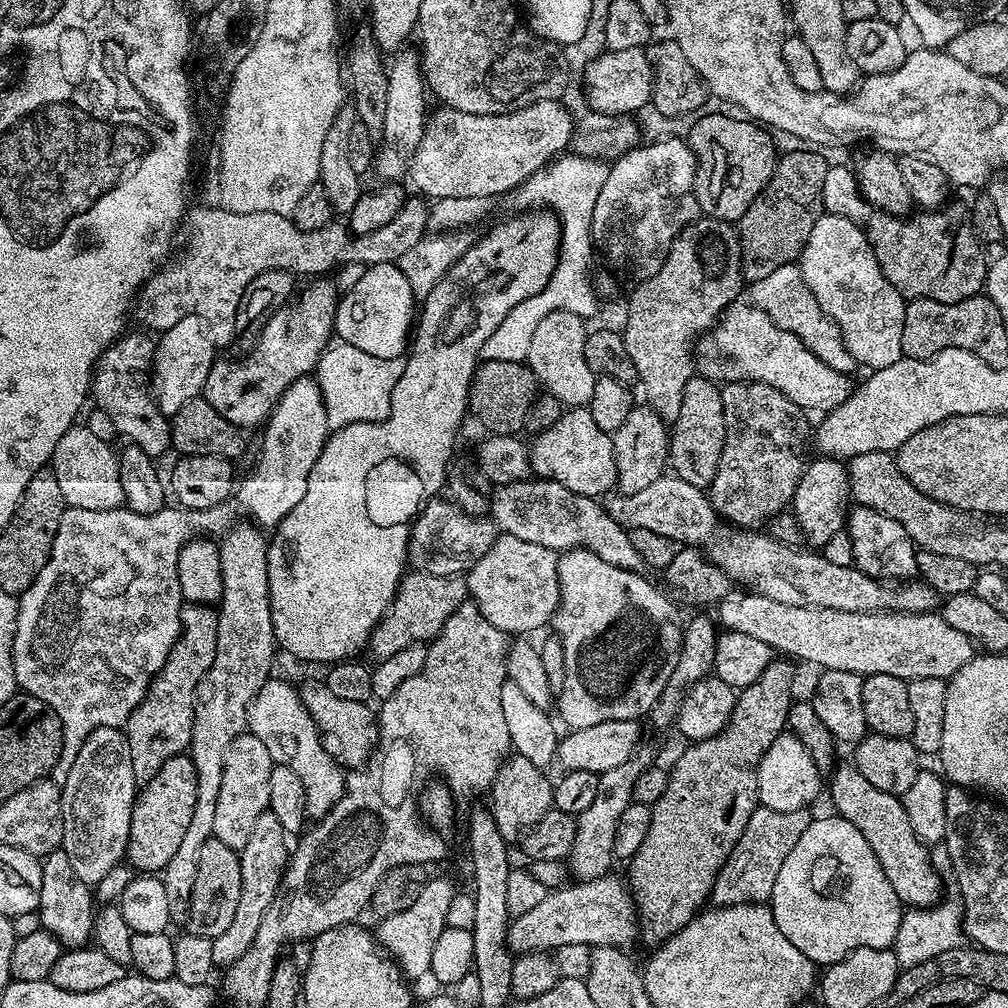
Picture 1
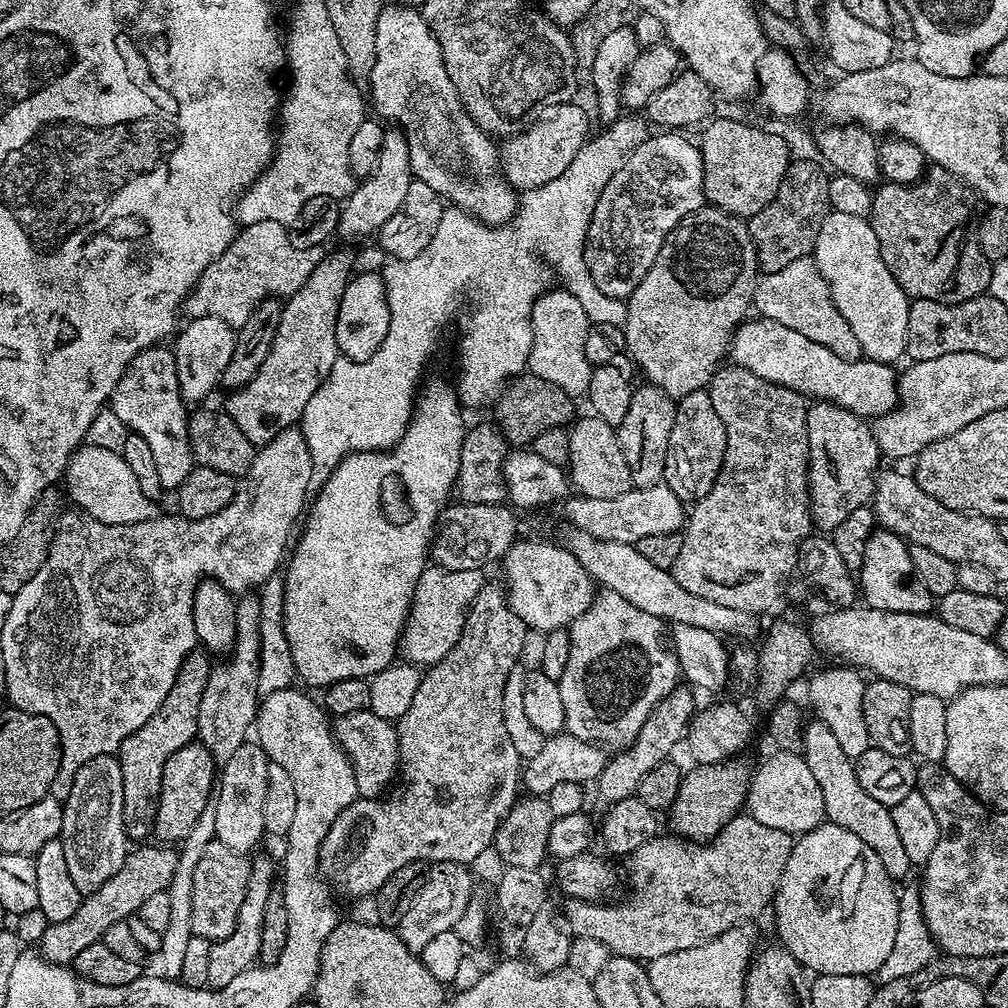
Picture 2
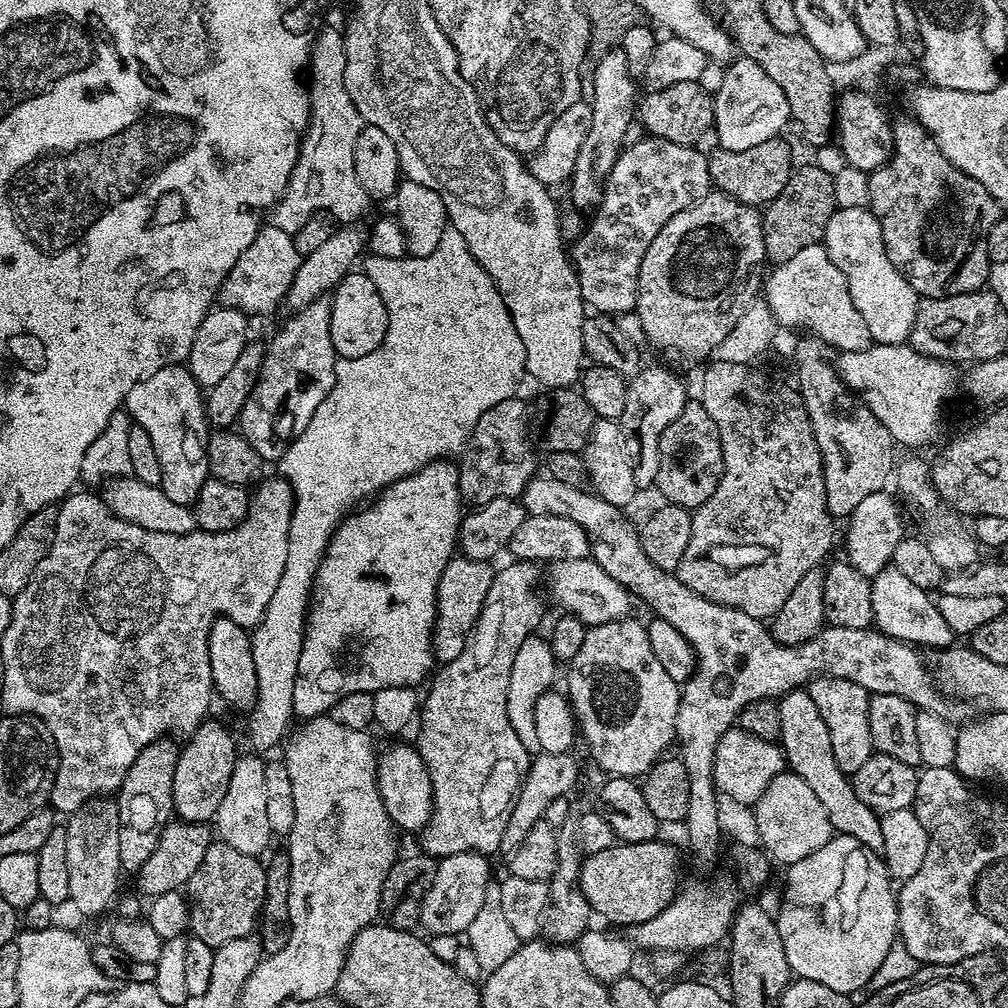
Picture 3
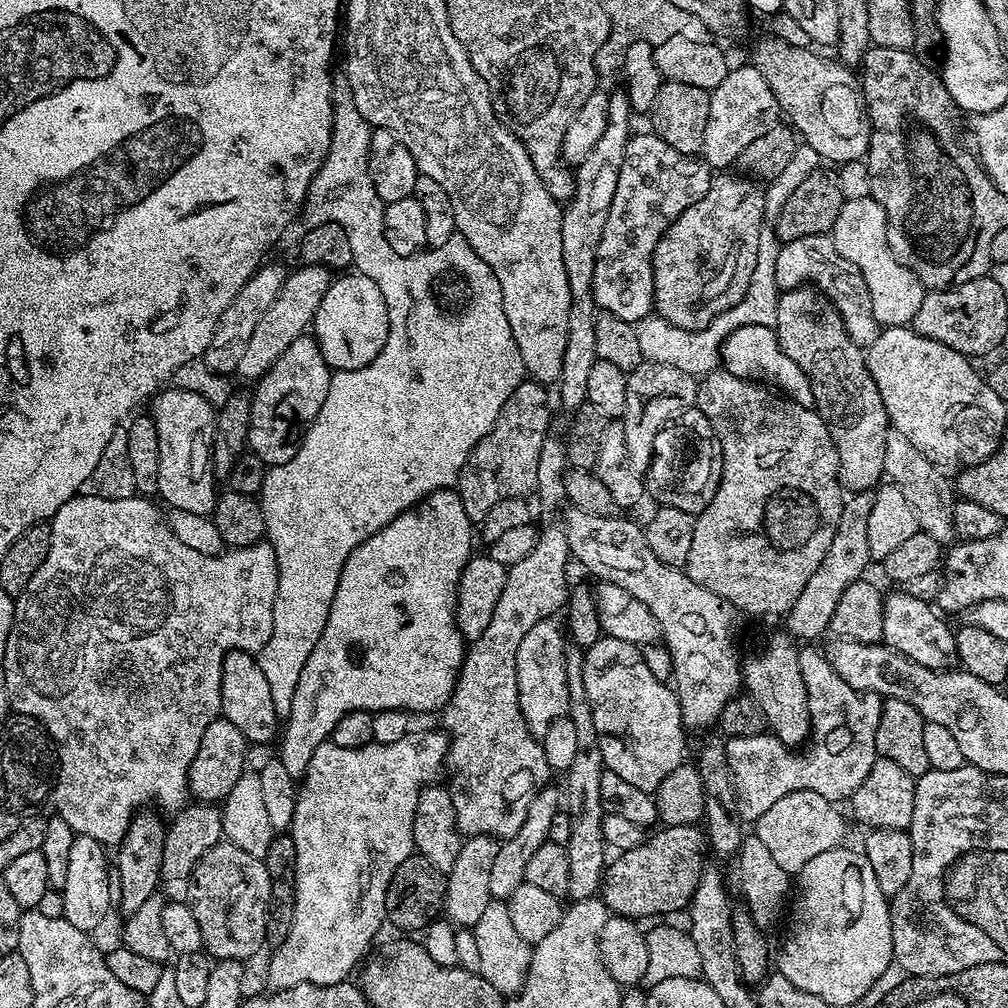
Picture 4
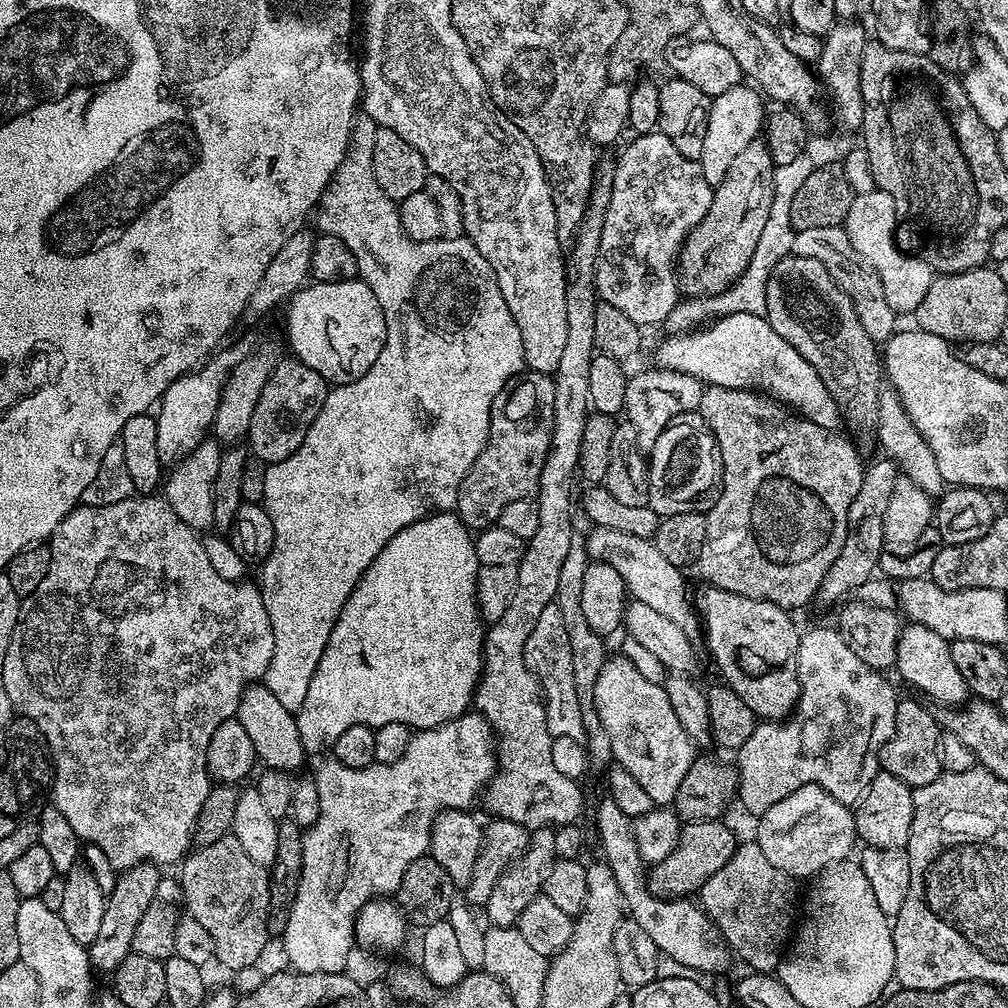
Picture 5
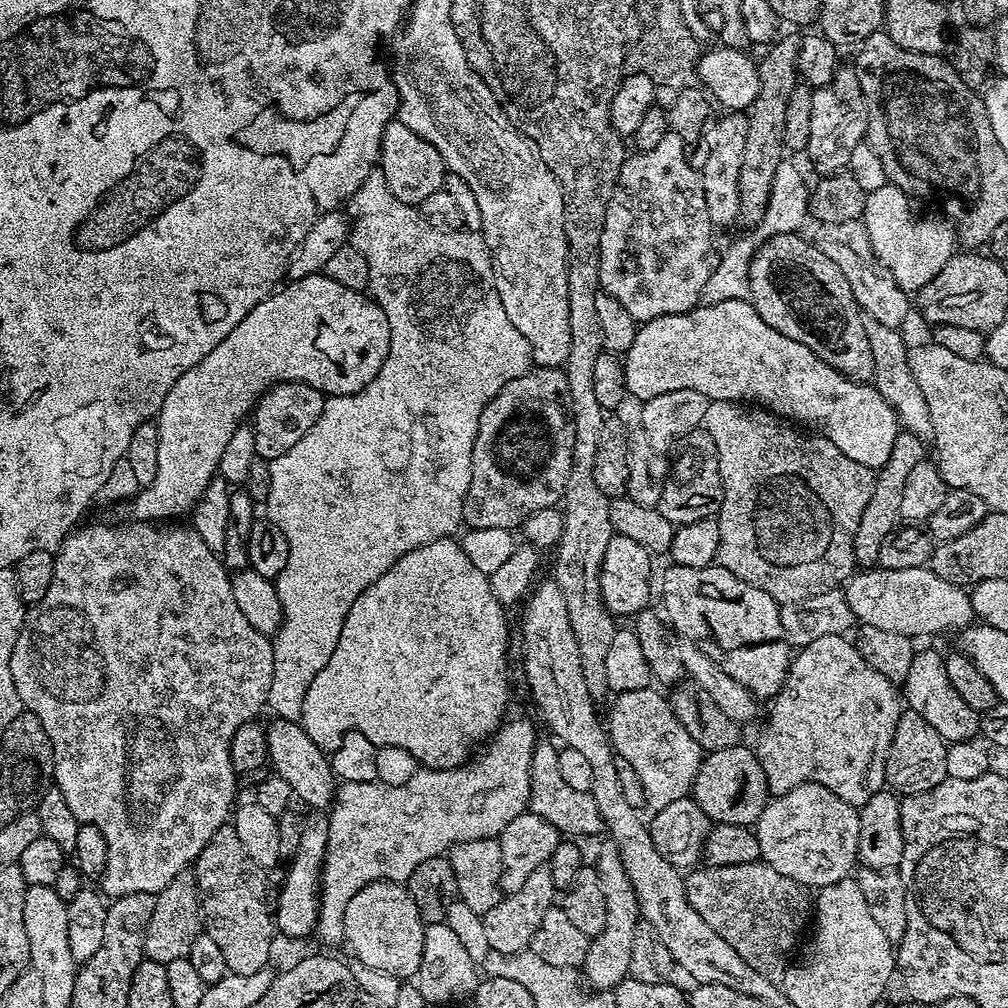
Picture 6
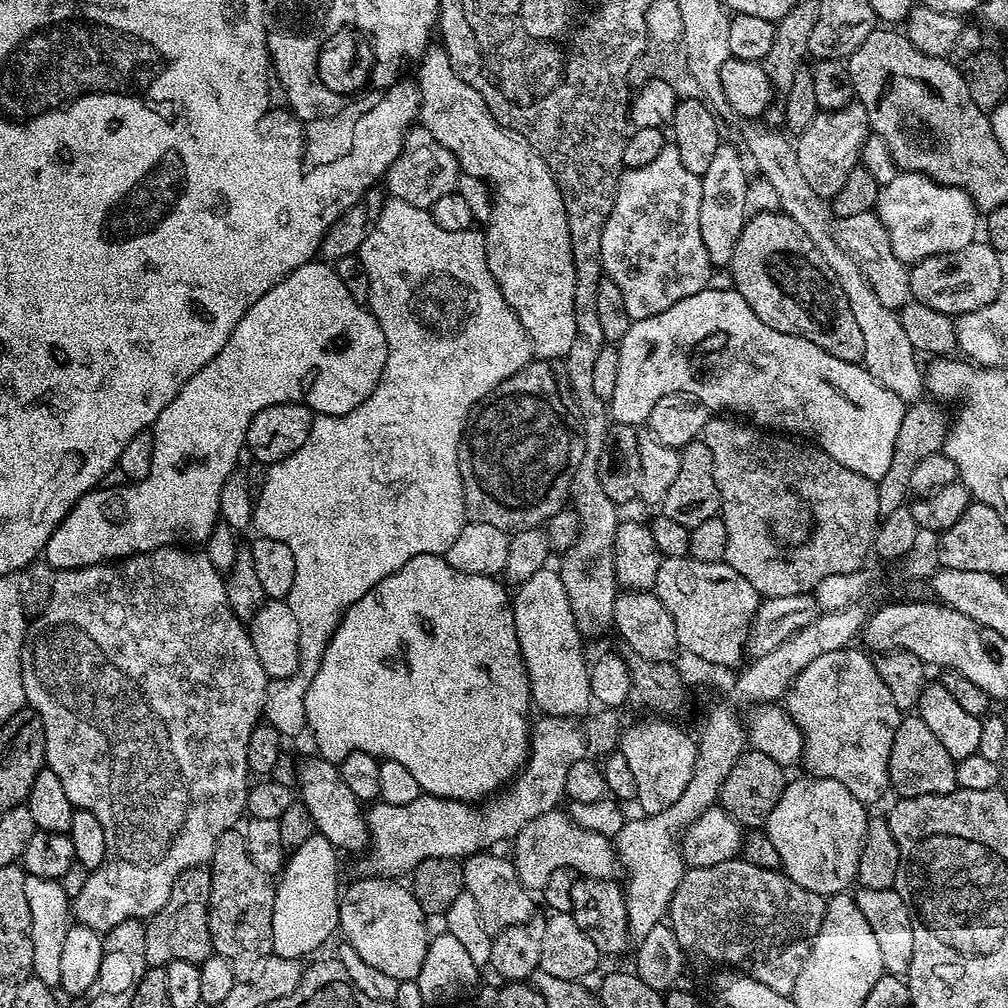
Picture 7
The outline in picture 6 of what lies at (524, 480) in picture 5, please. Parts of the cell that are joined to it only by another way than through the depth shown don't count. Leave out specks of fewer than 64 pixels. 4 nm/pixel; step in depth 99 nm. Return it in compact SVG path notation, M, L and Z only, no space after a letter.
M533 367L526 374L506 382L502 390L492 399L482 410L480 421L478 422L478 434L474 442L472 451L472 473L470 474L470 486L466 490L464 499L464 519L463 523L468 528L507 528L509 530L523 525L525 518L534 510L546 510L557 507L561 503L566 486L566 474L570 474L570 462L572 461L572 451L574 450L574 426L570 419L569 409L566 407L566 397L568 394L568 383L563 367L559 368L538 368Z

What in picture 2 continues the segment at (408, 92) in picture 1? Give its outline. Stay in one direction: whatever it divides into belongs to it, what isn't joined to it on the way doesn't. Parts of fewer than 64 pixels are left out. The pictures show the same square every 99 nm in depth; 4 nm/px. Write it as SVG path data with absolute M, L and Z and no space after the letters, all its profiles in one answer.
M385 131L382 151L378 153L378 166L374 166L371 174L357 183L351 196L340 209L340 221L335 235L344 239L341 241L360 240L359 242L364 242L375 237L381 226L390 222L398 206L402 206L402 201L406 199L406 190L410 190L414 179L410 164L410 146L403 131L395 131Z

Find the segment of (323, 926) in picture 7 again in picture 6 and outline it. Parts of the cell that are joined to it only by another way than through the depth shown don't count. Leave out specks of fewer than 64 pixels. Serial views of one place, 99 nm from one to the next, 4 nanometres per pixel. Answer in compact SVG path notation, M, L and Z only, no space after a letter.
M309 809L303 815L301 837L295 843L294 860L278 898L278 910L274 912L277 929L287 936L307 937L315 929L319 916L321 866L324 864L328 841L328 812L325 809Z

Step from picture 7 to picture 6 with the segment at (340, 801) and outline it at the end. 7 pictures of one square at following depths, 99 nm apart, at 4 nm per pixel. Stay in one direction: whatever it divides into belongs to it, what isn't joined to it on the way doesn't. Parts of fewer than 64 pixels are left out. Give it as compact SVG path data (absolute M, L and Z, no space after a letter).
M273 719L273 724L270 723L266 728L266 746L268 747L268 764L271 771L290 785L293 797L297 801L300 800L306 804L309 809L327 809L331 805L338 787L336 776L332 772L331 759L317 746L314 738L310 738L310 734L306 734L306 730L294 720Z

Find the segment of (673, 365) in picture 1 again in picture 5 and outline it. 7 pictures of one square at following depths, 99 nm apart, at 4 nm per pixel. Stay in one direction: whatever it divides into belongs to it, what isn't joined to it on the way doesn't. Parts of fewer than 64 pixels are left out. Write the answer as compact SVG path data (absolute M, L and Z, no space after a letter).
M757 138L730 162L722 183L715 185L710 210L684 239L680 248L678 275L685 297L713 296L724 292L742 274L762 238L772 205L774 165L767 143Z

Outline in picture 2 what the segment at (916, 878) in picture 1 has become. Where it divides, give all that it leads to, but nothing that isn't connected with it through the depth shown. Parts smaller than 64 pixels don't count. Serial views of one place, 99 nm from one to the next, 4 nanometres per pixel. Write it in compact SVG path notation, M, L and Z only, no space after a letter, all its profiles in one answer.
M809 719L805 723L802 755L806 766L810 766L815 780L818 781L818 790L822 790L822 802L824 803L827 823L842 826L846 830L850 830L850 834L858 834L858 838L862 838L862 842L866 842L866 846L870 846L870 850L874 850L874 854L878 854L882 866L886 866L888 876L899 878L899 876L906 875L913 865L910 858L906 856L906 849L902 846L902 838L898 838L898 830L894 826L891 807L878 802L878 798L870 798L870 794L866 794L866 790L862 790L862 782L858 782L853 757L848 756L846 750L842 750L838 738L834 738L834 730L830 730L830 726L823 719Z

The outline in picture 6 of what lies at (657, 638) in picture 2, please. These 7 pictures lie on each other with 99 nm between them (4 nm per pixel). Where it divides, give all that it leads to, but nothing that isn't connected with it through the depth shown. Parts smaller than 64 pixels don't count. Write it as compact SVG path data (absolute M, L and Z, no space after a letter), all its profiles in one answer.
M651 686L619 693L615 697L616 701L613 702L608 716L606 712L606 731L616 755L626 758L626 762L630 762L630 766L634 766L638 778L642 778L647 803L649 805L652 803L652 806L656 808L664 808L670 802L678 802L691 793L692 783L700 769L702 750L698 746L698 742L694 742L694 738L690 738L690 734L686 734L686 726L682 726L682 722L678 722L669 697L665 693L663 696L662 693L655 692L655 690L660 691Z

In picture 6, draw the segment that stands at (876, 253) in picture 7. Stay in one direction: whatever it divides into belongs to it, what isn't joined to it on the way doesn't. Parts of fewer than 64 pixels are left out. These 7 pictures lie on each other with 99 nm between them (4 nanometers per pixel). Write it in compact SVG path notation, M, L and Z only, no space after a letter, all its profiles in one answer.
M863 219L850 222L834 222L833 224L821 224L815 229L817 232L810 236L813 244L842 274L846 274L846 282L850 282L850 290L858 302L861 313L869 320L882 322L882 326L903 329L904 319L910 312L910 296L900 289L898 282L886 270L886 266L877 260L874 250L870 246L870 234L866 234L866 226Z

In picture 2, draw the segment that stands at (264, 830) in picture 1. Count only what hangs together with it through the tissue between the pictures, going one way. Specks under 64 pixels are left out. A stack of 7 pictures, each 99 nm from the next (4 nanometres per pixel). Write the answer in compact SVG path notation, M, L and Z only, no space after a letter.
M268 856L251 857L250 882L246 890L246 898L242 898L242 910L238 910L238 922L234 926L234 934L227 938L215 941L210 946L210 963L206 978L207 987L215 990L226 986L233 978L238 978L248 968L253 967L260 959L260 947L262 946L262 918L266 915L266 901L274 890L272 879L277 879L278 864Z

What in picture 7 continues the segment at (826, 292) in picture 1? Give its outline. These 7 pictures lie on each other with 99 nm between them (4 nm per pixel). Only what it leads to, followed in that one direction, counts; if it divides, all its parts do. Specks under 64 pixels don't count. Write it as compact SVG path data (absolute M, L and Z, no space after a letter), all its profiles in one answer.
M897 171L894 182L882 185L874 211L890 234L894 254L909 266L931 256L962 250L978 236L978 209L967 192L934 182L917 172Z

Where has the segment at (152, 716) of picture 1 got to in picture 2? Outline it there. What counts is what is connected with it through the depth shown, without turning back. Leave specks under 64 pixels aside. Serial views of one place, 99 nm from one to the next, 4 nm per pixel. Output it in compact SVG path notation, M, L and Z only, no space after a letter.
M194 650L185 658L178 678L166 696L166 702L158 706L154 718L136 730L126 742L120 744L118 759L122 766L122 794L124 798L124 825L129 841L144 842L153 835L152 823L156 820L156 811L162 794L162 770L166 770L166 761L170 754L182 750L182 746L193 743L198 736L198 706L202 702L202 690L212 673L214 664L209 653Z

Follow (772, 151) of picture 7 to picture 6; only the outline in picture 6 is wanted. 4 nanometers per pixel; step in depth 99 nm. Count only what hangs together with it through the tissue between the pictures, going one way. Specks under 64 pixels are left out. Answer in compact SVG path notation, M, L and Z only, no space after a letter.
M865 319L866 338L870 338L870 354L874 354L874 374L871 383L886 398L896 415L899 427L905 432L914 434L914 438L925 442L934 441L934 426L930 422L930 406L926 406L926 394L922 394L922 386L914 382L914 374L908 362L909 345L904 345L901 333L890 326L882 326L882 322Z

